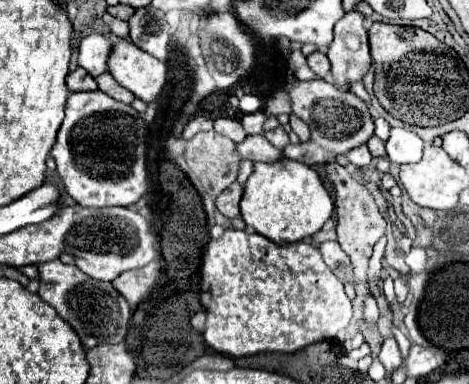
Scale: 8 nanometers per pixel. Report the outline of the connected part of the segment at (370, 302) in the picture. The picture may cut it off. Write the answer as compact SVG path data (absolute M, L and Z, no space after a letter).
M369 294L364 301L364 319L371 324L376 324L379 318L379 309L376 299Z

